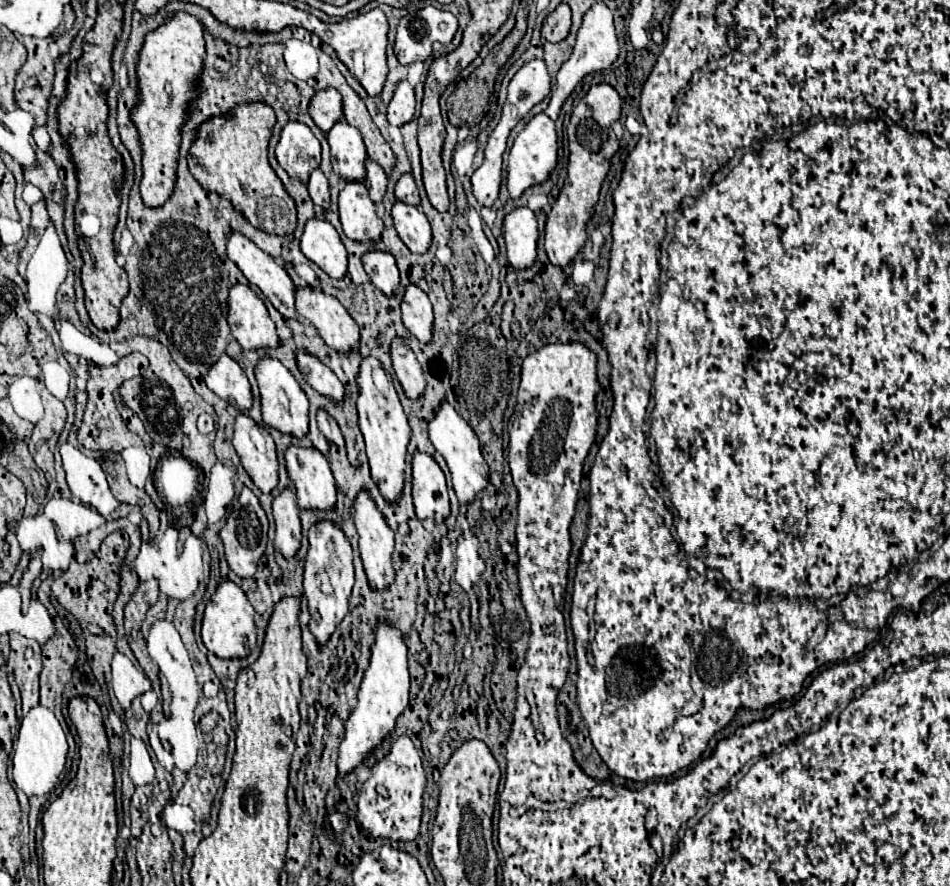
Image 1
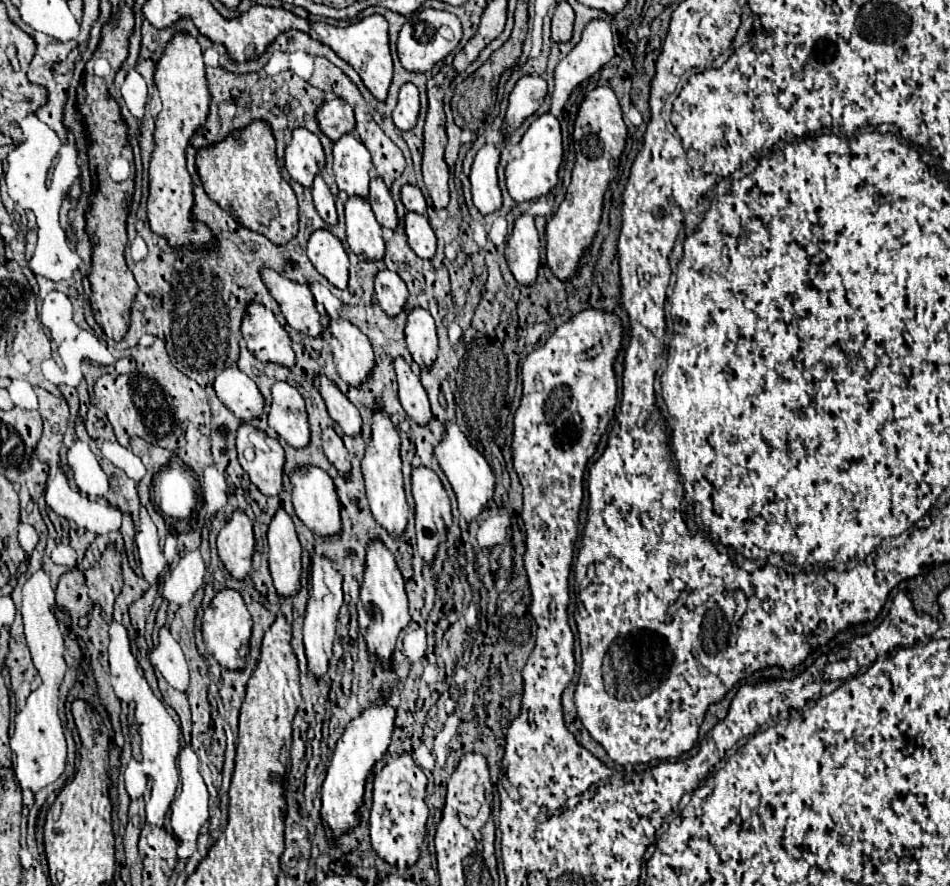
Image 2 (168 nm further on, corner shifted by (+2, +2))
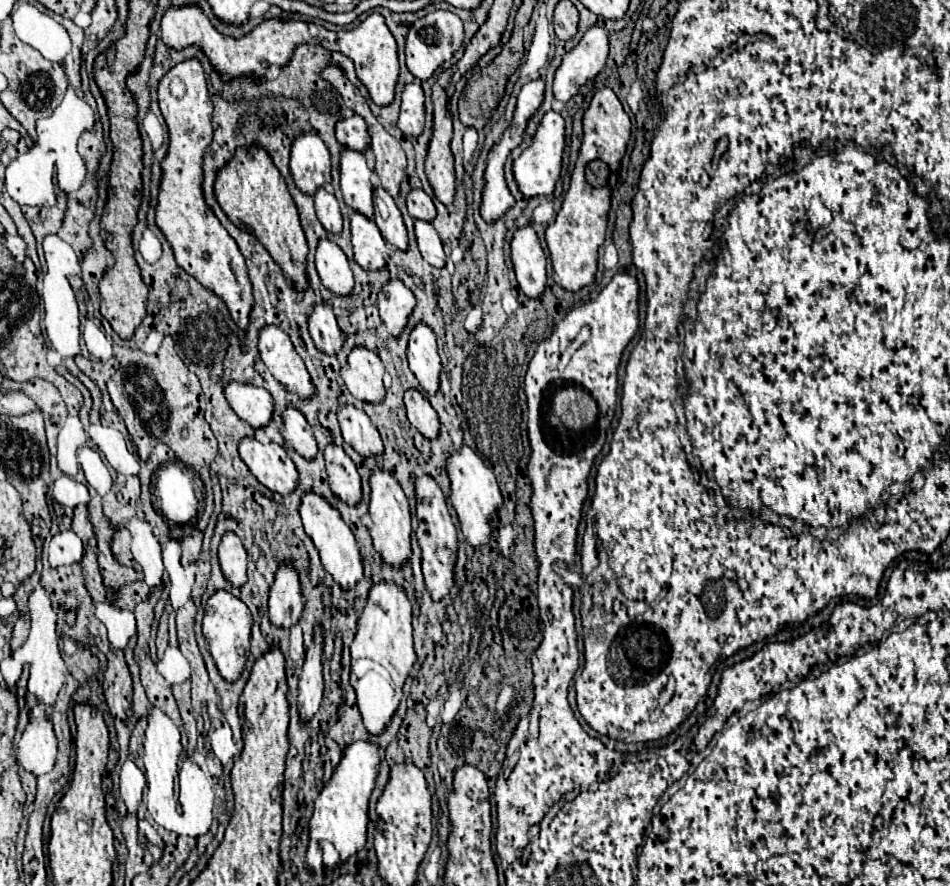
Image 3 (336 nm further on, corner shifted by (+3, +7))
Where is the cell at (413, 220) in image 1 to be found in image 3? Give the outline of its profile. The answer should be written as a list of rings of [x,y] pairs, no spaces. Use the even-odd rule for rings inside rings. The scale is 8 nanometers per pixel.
[[[414,220],[414,228],[416,228],[416,238],[418,238],[418,248],[422,252],[422,258],[434,268],[444,268],[446,254],[442,250],[442,240],[434,230],[434,226],[430,222]]]

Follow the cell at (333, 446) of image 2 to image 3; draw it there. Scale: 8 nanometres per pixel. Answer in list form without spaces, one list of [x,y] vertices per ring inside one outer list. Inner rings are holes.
[[[328,446],[324,450],[326,456],[326,472],[332,494],[346,502],[348,506],[356,506],[362,502],[362,484],[354,462],[342,450],[342,446]]]

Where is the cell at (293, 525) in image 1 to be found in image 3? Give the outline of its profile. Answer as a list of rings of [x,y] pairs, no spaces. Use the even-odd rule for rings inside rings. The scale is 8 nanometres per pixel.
[[[286,564],[278,568],[270,588],[270,624],[276,628],[292,628],[304,608],[302,590],[296,570]]]

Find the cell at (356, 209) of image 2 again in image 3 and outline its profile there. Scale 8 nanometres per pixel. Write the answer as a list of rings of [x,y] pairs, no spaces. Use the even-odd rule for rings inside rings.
[[[362,214],[352,216],[352,246],[354,260],[364,270],[382,270],[388,262],[386,242],[378,230],[378,226],[364,218]]]

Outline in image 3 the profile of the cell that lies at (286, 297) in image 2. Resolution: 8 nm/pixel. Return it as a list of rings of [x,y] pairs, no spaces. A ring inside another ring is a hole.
[[[318,304],[314,308],[314,312],[310,314],[310,336],[314,340],[314,346],[328,354],[328,356],[336,356],[342,350],[342,330],[338,328],[336,316],[332,312],[332,308],[328,304]]]

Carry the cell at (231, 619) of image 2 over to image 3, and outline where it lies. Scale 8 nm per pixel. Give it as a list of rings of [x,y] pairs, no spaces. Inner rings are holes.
[[[218,590],[204,608],[204,636],[208,642],[208,650],[216,662],[216,668],[220,676],[226,682],[236,682],[244,670],[246,658],[250,654],[250,626],[252,626],[252,614],[248,606],[232,596],[226,590]]]

